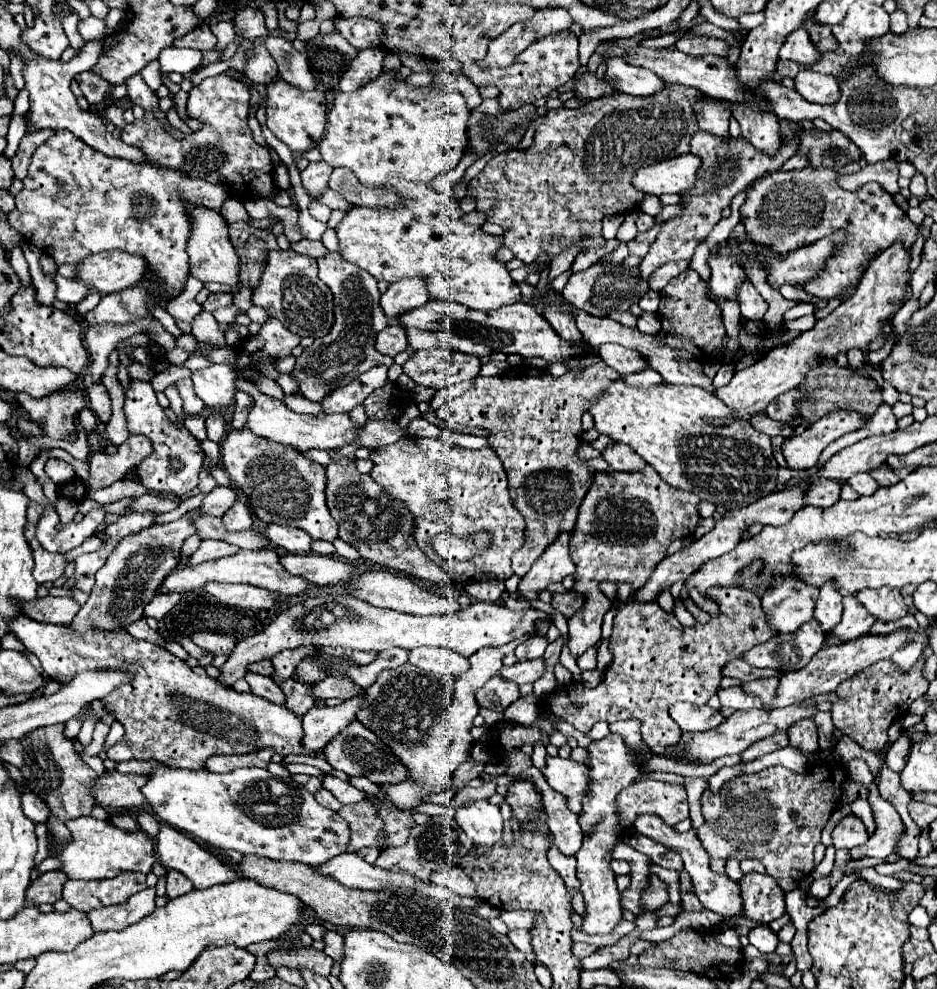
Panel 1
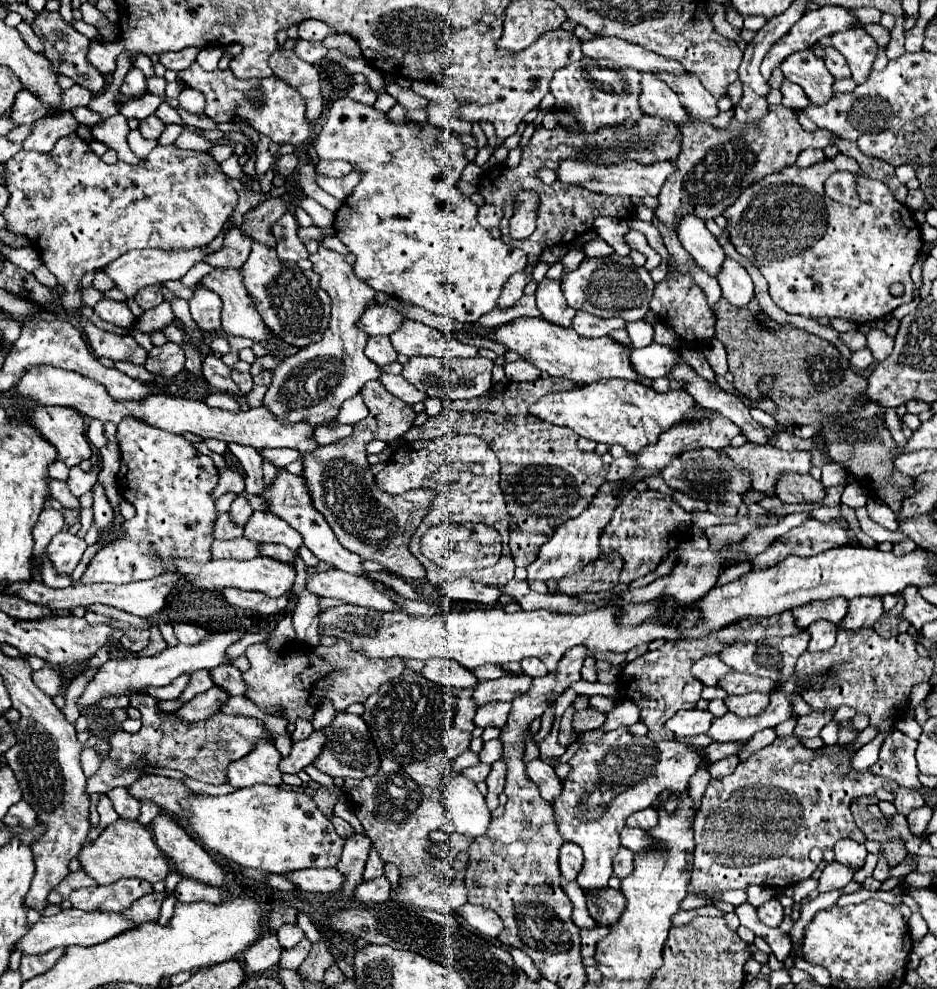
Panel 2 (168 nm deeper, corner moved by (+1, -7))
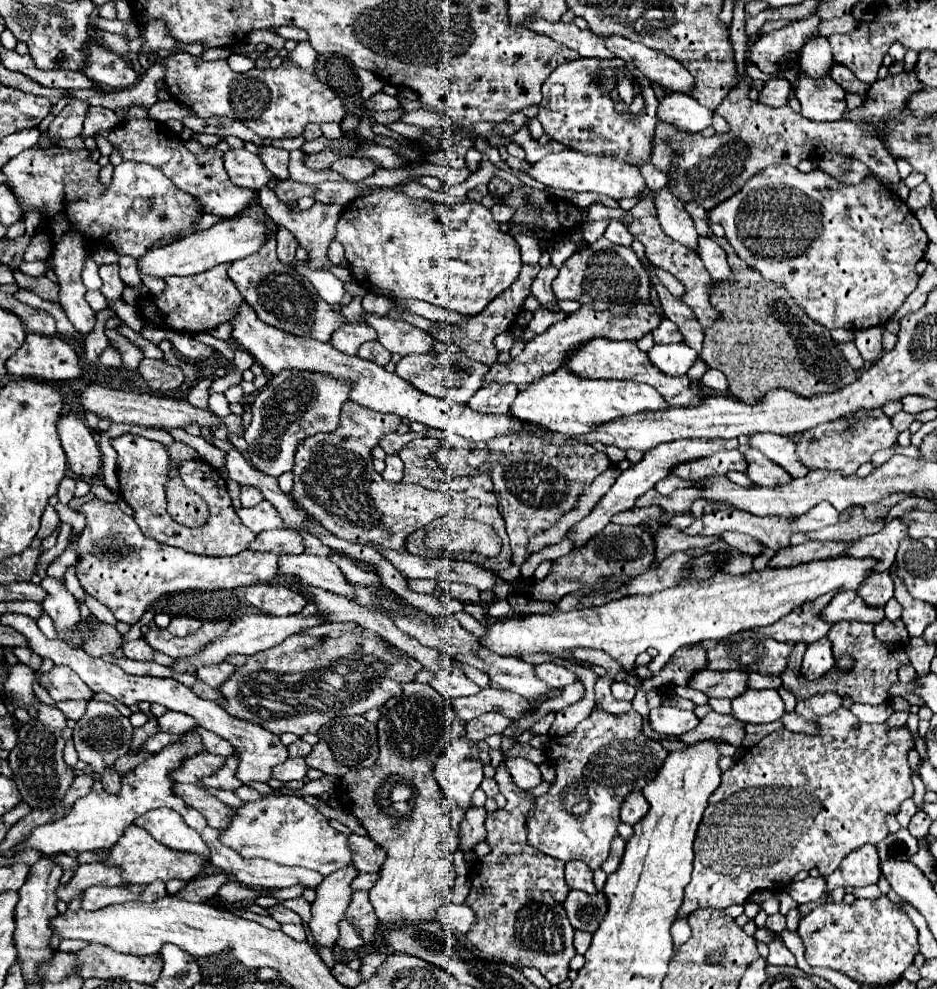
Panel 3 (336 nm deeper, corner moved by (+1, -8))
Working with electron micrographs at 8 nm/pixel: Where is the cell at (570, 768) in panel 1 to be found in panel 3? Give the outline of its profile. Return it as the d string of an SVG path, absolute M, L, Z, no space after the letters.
M507 759L507 767L513 783L521 789L535 789L543 781L539 767L529 759Z

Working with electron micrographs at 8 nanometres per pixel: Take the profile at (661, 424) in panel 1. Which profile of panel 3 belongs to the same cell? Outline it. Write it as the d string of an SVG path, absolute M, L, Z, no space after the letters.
M565 367L527 385L523 391L519 391L517 399L511 405L511 413L517 419L573 437L587 435L595 427L619 417L627 417L643 411L667 411L667 409L669 403L659 395L659 391L655 391L655 387L647 383L579 379L577 375L571 375L571 371L567 371Z

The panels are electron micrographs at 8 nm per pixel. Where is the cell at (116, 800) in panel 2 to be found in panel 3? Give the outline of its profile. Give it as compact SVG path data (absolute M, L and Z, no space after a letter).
M95 699L89 701L87 713L77 721L77 727L73 733L73 743L79 753L79 759L87 761L89 765L93 765L95 773L103 775L101 785L111 795L117 795L121 791L121 777L111 769L111 765L119 755L125 755L129 751L131 735L133 735L133 727L131 727L129 719L123 717L111 703L103 703L103 701L95 701Z

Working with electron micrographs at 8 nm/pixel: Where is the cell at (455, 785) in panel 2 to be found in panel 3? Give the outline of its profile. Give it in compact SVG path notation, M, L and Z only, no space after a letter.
M467 737L453 739L439 763L435 763L433 775L449 799L461 809L469 809L471 795L483 779L483 763L477 757L477 743Z

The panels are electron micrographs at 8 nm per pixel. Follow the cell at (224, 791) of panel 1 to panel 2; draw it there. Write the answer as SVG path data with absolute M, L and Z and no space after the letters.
M255 784L227 796L197 794L181 800L181 806L193 814L189 824L203 846L241 866L261 868L273 874L301 868L333 868L345 844L307 794L277 786Z

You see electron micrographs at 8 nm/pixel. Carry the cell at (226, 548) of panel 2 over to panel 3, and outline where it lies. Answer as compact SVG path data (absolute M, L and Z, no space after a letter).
M279 529L279 531L263 531L249 543L249 551L267 551L275 555L301 555L303 539L297 531Z

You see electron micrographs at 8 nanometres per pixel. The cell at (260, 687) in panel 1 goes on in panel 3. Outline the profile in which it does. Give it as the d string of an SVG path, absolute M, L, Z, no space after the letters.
M219 663L219 667L203 667L197 671L197 677L207 683L213 689L219 689L231 675L233 675L235 667L231 663Z

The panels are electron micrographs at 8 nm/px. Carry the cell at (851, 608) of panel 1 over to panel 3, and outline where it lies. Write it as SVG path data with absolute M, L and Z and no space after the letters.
M885 571L871 575L871 583L867 583L867 587L859 587L859 597L869 607L885 607L885 603L893 597L893 583L889 573Z

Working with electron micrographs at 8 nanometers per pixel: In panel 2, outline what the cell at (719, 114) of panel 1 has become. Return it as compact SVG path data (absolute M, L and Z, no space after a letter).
M657 74L657 78L667 82L667 86L671 86L671 90L679 94L683 106L687 108L693 120L719 114L715 106L715 98L703 88L703 84L699 82L699 78L695 78L695 74L683 74L683 76Z

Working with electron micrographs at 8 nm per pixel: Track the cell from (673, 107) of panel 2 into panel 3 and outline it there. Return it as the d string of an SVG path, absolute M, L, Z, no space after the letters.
M675 91L675 93L665 93L659 99L657 117L659 121L677 125L683 131L699 133L711 125L713 111L707 111L707 107L699 105L699 101L695 101L691 95Z

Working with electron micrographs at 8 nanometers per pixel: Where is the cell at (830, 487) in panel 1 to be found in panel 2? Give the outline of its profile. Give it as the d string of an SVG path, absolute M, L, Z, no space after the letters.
M781 474L773 486L775 496L785 504L821 502L825 486L811 474Z

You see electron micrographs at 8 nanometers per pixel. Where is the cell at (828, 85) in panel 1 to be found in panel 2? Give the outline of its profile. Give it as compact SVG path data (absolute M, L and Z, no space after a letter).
M785 80L781 84L781 94L783 94L783 106L787 106L787 108L801 110L801 108L807 108L811 104L809 98L803 94L803 90L799 86L795 86L793 82Z

